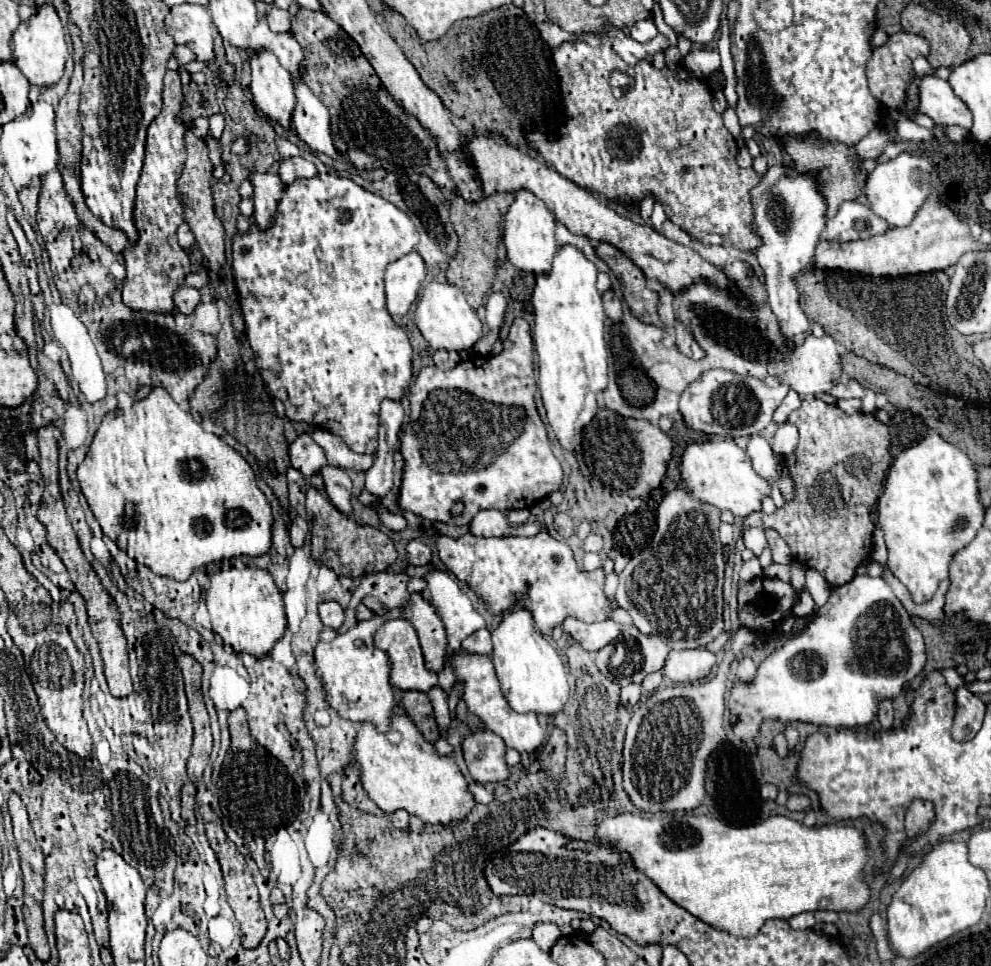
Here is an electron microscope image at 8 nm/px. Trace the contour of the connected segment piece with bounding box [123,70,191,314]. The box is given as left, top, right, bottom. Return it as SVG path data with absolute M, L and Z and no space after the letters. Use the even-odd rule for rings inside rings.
M169 70L165 74L163 108L147 130L145 160L141 178L137 182L133 216L139 240L123 250L127 268L127 276L123 282L123 304L131 310L169 314L173 310L173 292L183 284L185 274L191 272L189 258L177 242L177 228L183 222L183 206L177 198L177 178L185 162L185 146L183 146L185 124L177 122L181 106L183 106L183 92L179 74L175 70Z

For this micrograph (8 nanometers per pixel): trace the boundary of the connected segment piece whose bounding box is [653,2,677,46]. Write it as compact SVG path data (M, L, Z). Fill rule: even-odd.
M655 2L655 6L653 6L653 22L655 22L657 30L669 38L671 46L677 46L677 34L675 34L675 32L673 32L673 30L671 30L671 28L665 24L663 14L661 14L661 6L659 6L657 2Z

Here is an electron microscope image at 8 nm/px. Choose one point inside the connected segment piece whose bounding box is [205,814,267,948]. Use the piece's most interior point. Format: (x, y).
(242, 894)

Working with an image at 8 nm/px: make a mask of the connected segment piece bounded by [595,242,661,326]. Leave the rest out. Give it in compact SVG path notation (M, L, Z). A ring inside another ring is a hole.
M601 242L595 248L595 254L611 268L611 272L621 282L625 290L625 302L633 312L633 316L637 316L645 324L661 326L661 320L657 316L659 294L645 286L645 276L641 268L637 268L621 250L617 250L607 242Z

